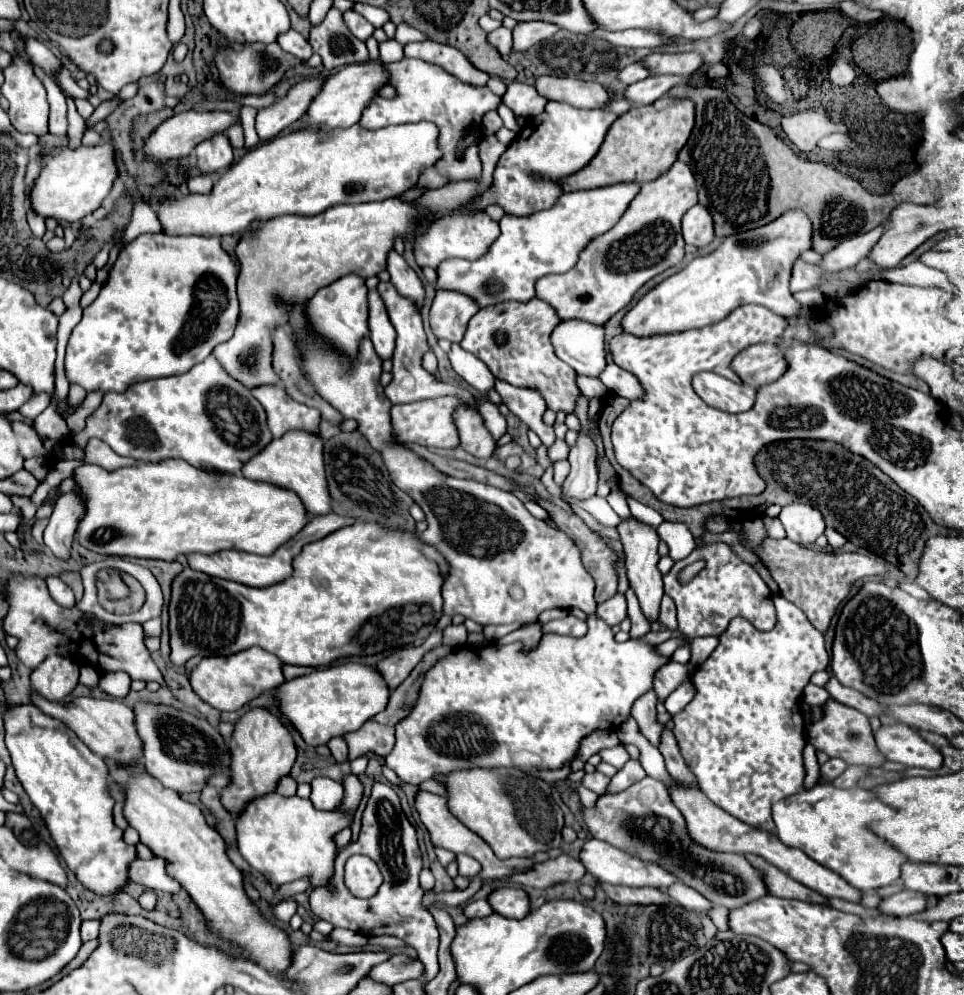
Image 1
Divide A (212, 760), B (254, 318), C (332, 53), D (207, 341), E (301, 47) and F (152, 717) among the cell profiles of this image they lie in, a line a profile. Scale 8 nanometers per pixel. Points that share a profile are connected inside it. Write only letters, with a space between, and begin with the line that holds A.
A F
B
C
D
E

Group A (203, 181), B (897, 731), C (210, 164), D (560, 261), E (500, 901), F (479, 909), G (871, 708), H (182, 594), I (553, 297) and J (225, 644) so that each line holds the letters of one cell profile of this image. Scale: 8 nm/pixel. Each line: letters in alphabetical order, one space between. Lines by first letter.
A
B
C
D
E
F
G
H J
I

